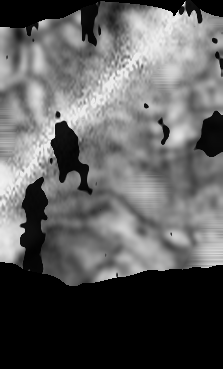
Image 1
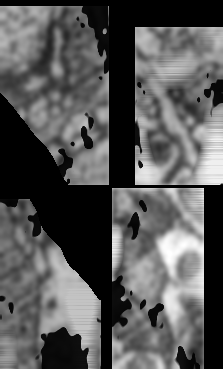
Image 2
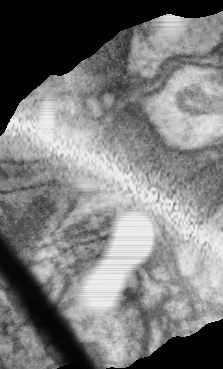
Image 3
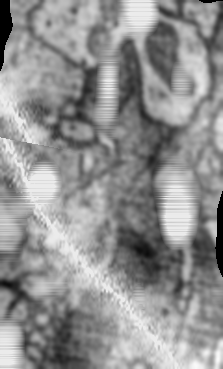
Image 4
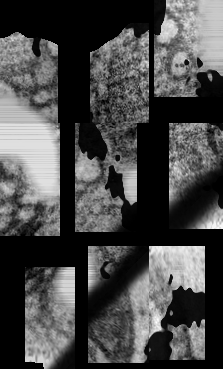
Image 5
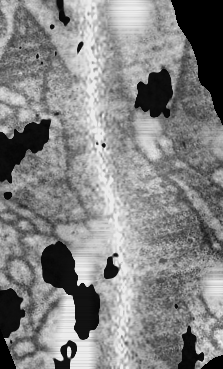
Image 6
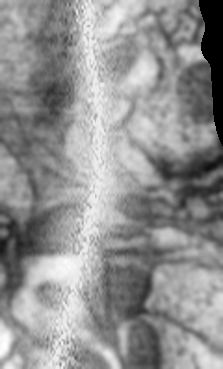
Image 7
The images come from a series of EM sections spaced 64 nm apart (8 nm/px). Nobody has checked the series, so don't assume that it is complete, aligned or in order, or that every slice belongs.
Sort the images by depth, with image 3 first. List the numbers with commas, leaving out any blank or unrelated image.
3, 7, 2, 1, 4, 5, 6

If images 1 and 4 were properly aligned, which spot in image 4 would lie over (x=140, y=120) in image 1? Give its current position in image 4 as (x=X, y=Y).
(x=78, y=223)

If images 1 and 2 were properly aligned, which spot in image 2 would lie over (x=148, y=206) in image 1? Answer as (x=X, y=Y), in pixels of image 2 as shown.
(x=25, y=309)

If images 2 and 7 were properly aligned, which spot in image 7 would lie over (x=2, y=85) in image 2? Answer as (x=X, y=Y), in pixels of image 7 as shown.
(x=214, y=163)

